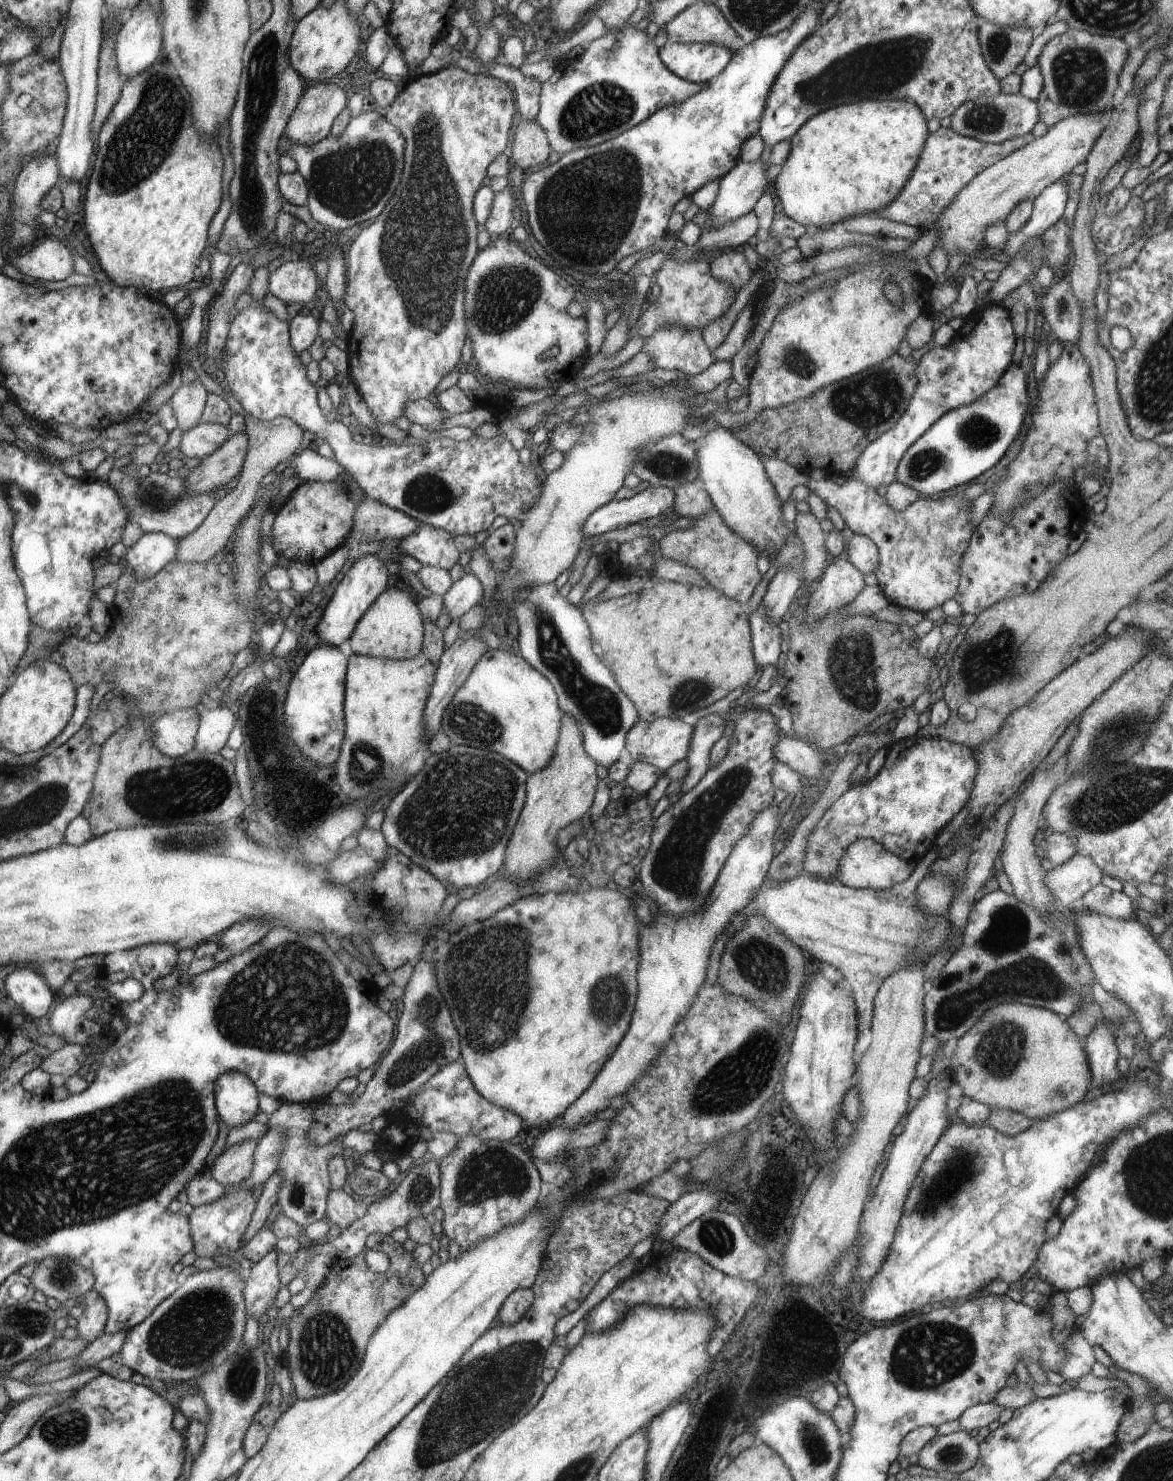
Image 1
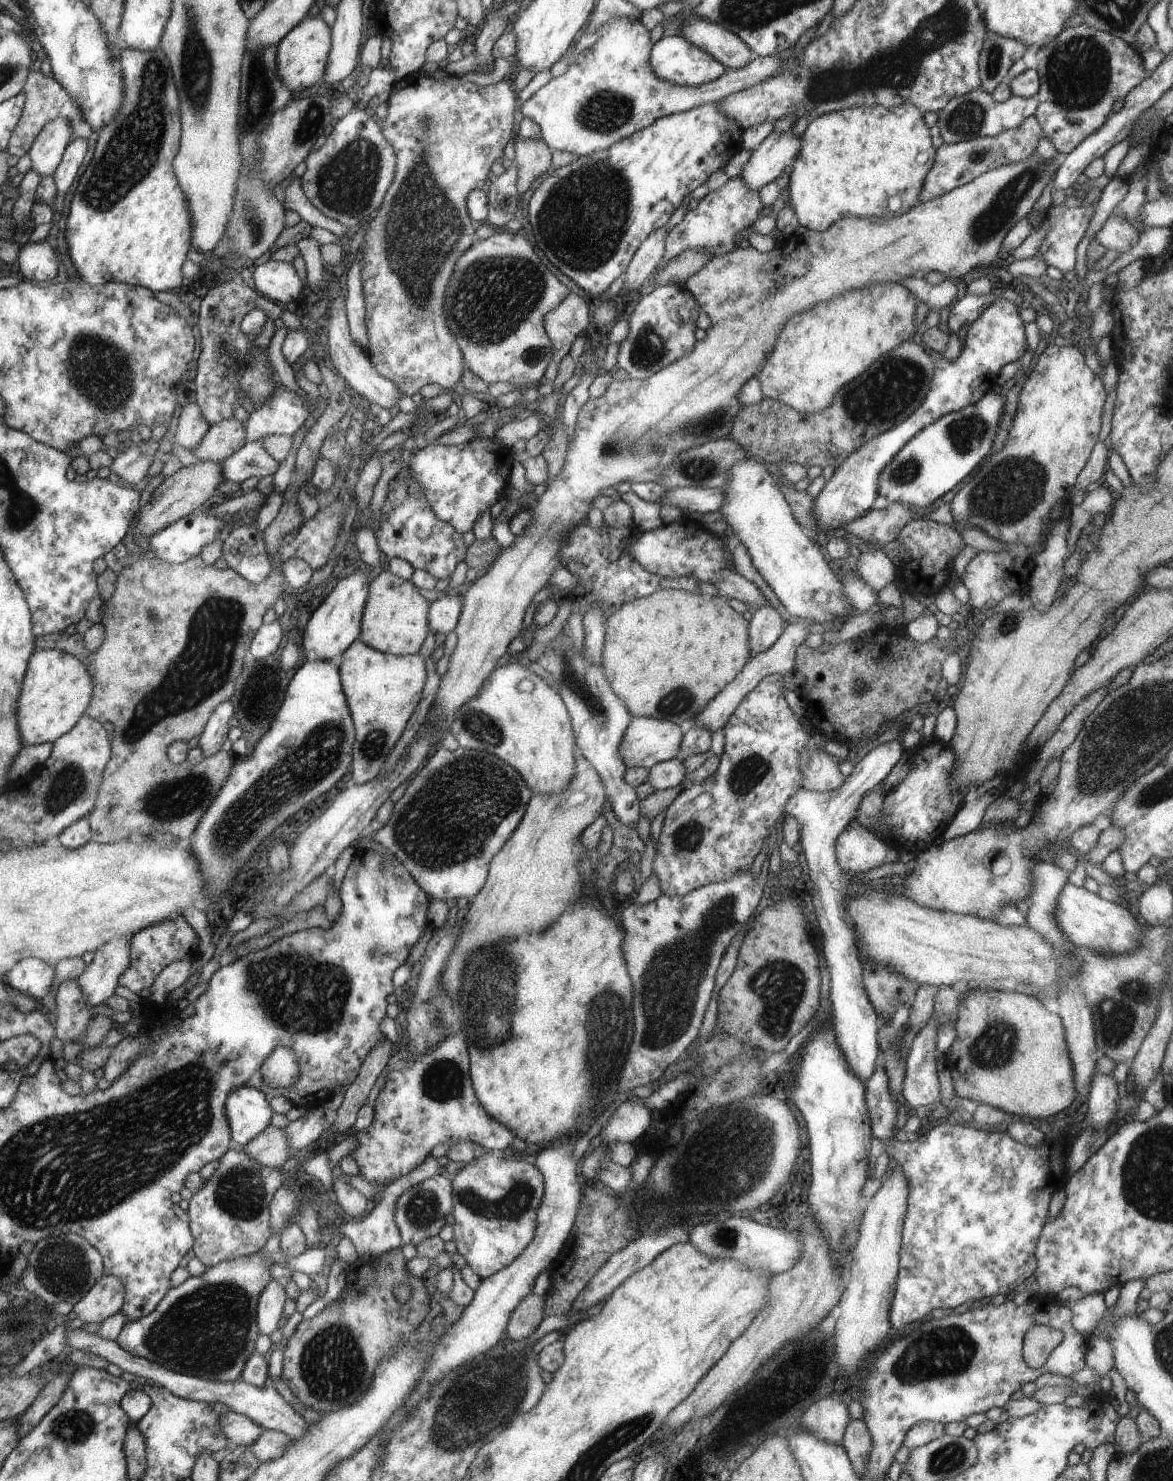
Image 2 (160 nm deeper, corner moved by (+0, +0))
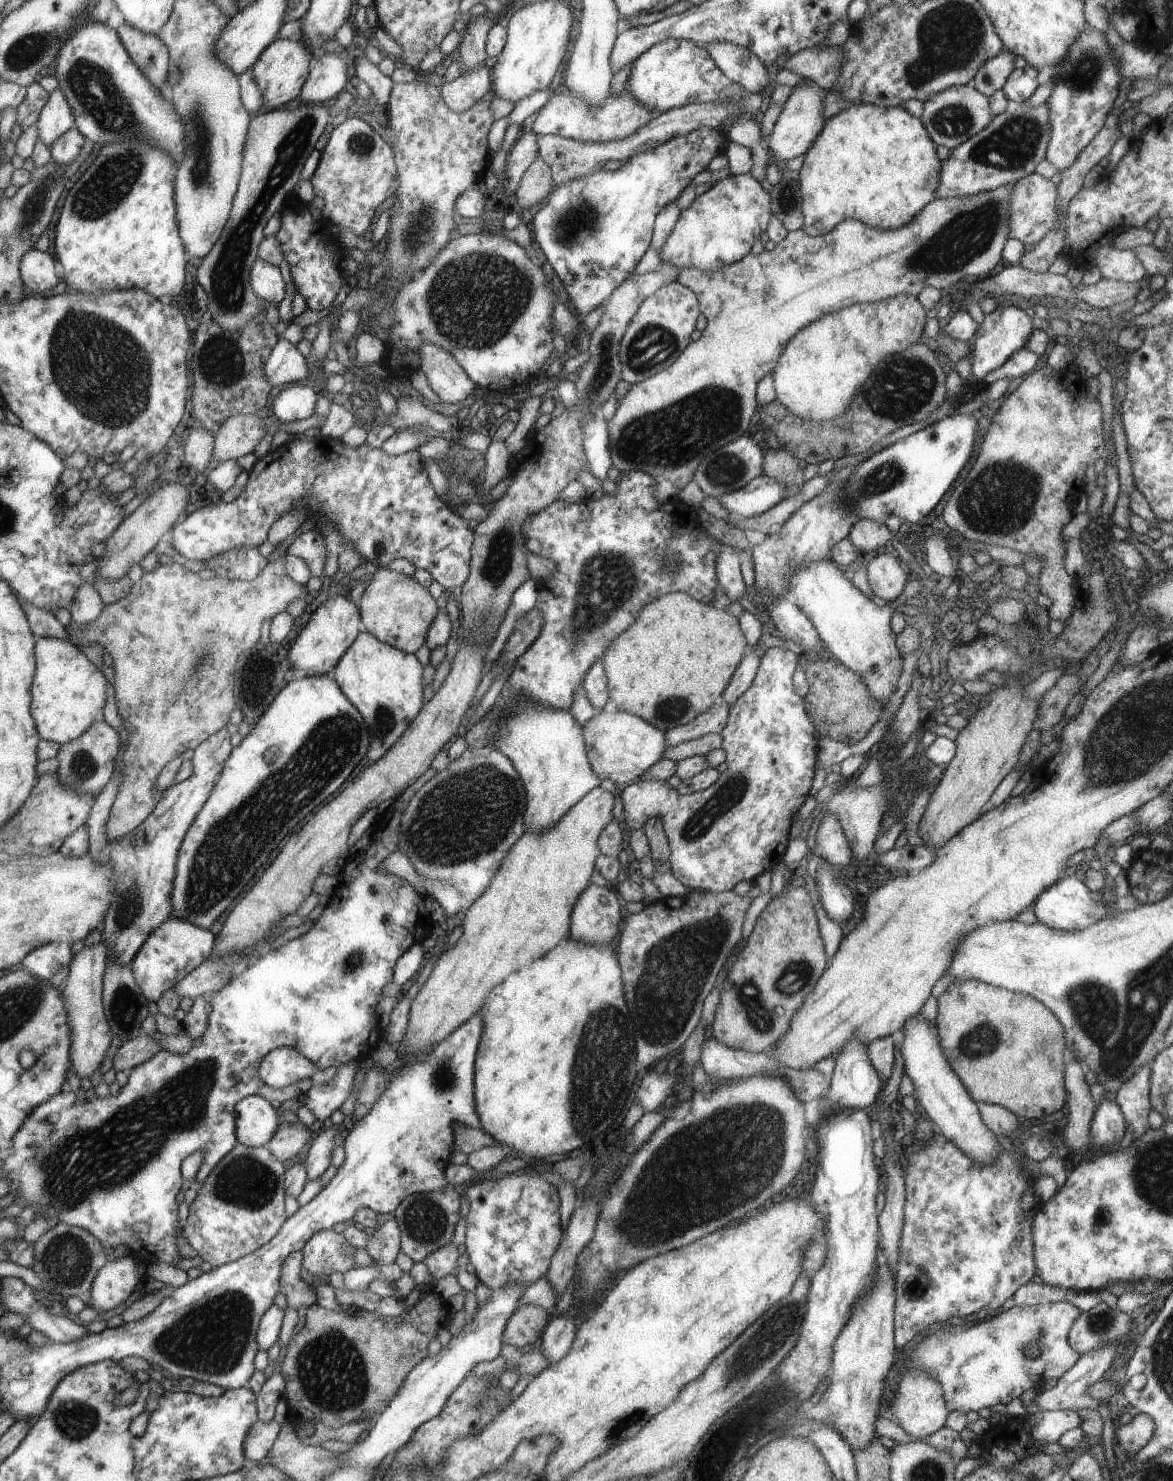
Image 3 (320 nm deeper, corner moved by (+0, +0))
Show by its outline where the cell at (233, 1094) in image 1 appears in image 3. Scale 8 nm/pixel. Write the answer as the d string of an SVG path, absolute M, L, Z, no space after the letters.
M248 1095L236 1106L238 1143L247 1147L264 1147L280 1129L282 1118L268 1099Z

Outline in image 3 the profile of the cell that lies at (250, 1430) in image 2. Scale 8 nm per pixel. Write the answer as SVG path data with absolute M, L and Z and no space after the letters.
M258 1419L253 1424L253 1428L249 1430L248 1437L245 1440L247 1460L250 1462L262 1461L274 1446L280 1429L281 1425L274 1419L268 1423Z

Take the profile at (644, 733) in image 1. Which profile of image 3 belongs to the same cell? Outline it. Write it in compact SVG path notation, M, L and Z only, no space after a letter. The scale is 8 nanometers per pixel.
M614 708L595 713L584 724L583 738L588 746L588 757L594 771L601 780L612 780L618 787L636 782L651 767L656 765L664 750L668 747L668 738L664 731L633 715Z

